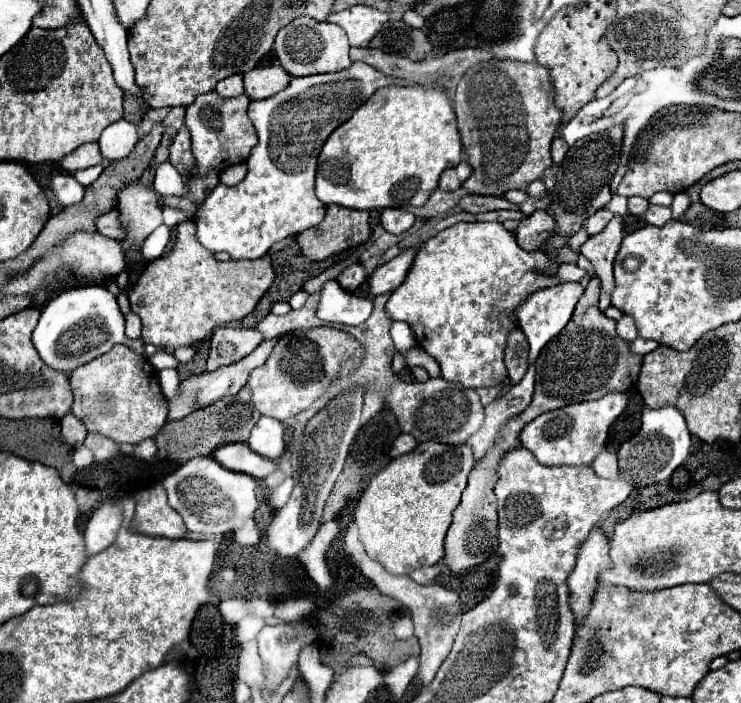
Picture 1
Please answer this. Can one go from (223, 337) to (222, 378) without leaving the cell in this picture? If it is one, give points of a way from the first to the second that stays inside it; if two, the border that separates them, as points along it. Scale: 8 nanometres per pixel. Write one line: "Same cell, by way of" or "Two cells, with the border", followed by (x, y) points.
Two cells, with the border (207, 371), (218, 370), (222, 366), (242, 360), (263, 341)

